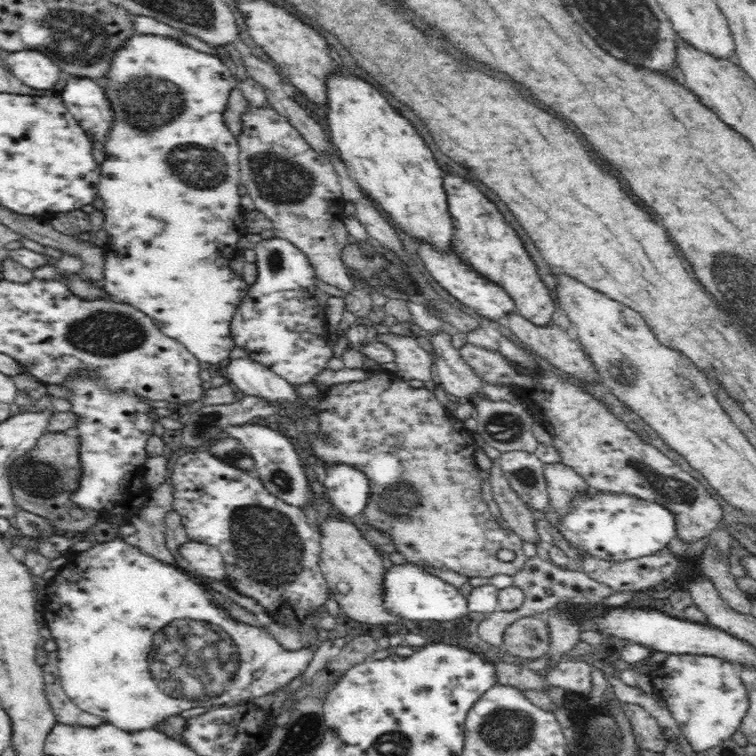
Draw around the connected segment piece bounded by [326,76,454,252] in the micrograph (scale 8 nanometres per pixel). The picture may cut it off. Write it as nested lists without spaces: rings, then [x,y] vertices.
[[[334,76],[326,80],[328,86],[328,124],[332,134],[332,146],[338,152],[338,156],[348,164],[348,168],[354,172],[352,178],[356,184],[366,192],[394,222],[396,228],[406,232],[416,242],[428,242],[440,252],[454,252],[452,248],[452,236],[454,236],[454,224],[448,208],[448,196],[444,196],[444,174],[438,168],[432,152],[426,148],[420,136],[416,136],[416,130],[410,126],[406,118],[402,118],[398,112],[392,110],[392,106],[382,98],[378,90],[374,90],[370,84],[354,78],[354,76]]]

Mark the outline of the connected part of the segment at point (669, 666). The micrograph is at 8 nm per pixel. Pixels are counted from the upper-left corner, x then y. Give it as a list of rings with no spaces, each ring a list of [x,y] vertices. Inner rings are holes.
[[[668,656],[652,670],[654,694],[662,698],[690,748],[700,754],[730,740],[750,710],[750,698],[740,678],[740,666],[716,656]]]

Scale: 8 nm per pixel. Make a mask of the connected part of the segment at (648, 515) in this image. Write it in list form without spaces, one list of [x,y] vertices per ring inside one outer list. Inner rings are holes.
[[[590,490],[572,498],[570,512],[558,518],[558,532],[580,552],[624,562],[652,556],[668,548],[670,540],[676,536],[676,518],[668,508],[648,500],[636,500],[636,496]]]

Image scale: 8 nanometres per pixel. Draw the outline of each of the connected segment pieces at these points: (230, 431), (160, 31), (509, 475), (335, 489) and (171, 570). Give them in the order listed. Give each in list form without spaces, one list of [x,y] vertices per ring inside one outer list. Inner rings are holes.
[[[250,422],[250,424],[244,424],[244,426],[226,426],[224,436],[236,438],[240,444],[244,444],[250,458],[256,462],[254,476],[258,476],[260,482],[268,488],[268,492],[272,492],[276,498],[280,498],[286,504],[292,504],[296,508],[300,508],[302,504],[314,502],[318,498],[318,492],[312,492],[312,488],[308,486],[302,464],[300,464],[294,448],[290,444],[290,440],[286,436],[282,436],[280,432],[276,432],[272,428],[266,428],[266,426],[254,426]]]
[[[134,16],[134,28],[140,30],[140,34],[156,34],[156,36],[166,36],[166,38],[178,38],[180,44],[184,42],[184,44],[196,48],[196,50],[202,50],[206,54],[216,56],[216,48],[212,44],[208,44],[208,42],[196,38],[196,36],[184,34],[182,30],[172,28],[172,26],[164,24],[164,22],[158,22],[156,18],[150,18],[150,16]]]
[[[508,450],[500,454],[498,466],[504,468],[502,472],[508,484],[524,500],[526,508],[530,504],[530,508],[548,510],[550,496],[548,496],[546,480],[544,480],[546,462],[536,458],[534,452]]]
[[[332,466],[330,472],[322,474],[322,484],[344,516],[366,512],[372,498],[370,480],[366,474],[352,466]]]
[[[120,538],[94,544],[78,554],[72,552],[68,562],[54,572],[46,592],[56,594],[54,600],[52,596],[46,600],[42,614],[44,626],[50,628],[56,642],[58,674],[64,692],[80,710],[92,712],[94,716],[104,716],[106,724],[114,724],[124,732],[158,730],[160,724],[180,716],[184,710],[204,704],[232,706],[238,700],[244,702],[252,698],[266,698],[284,690],[294,678],[302,676],[314,658],[310,650],[286,650],[264,628],[254,628],[234,620],[220,606],[216,606],[214,596],[196,584],[188,574],[148,556],[144,550],[130,546]]]

